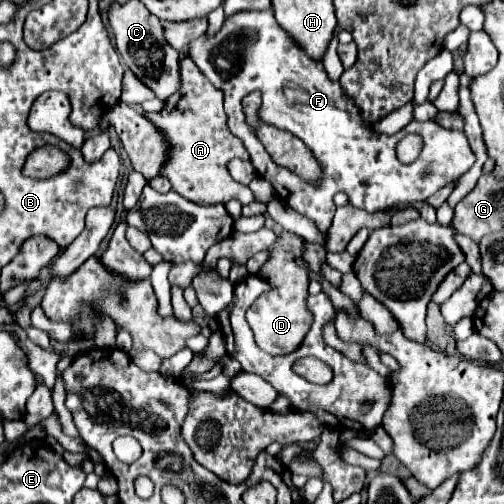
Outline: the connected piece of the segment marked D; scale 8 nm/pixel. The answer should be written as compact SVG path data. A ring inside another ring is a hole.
M283 230L275 244L269 248L269 260L259 268L259 276L267 280L271 286L269 292L263 292L247 310L247 324L255 334L255 344L267 354L289 354L299 348L305 332L309 332L309 324L313 316L309 316L309 308L305 308L305 298L309 296L309 272L297 264L303 258L305 242L293 232Z

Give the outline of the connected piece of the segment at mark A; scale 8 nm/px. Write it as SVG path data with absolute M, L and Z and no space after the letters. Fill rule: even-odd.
M181 52L181 90L167 98L161 112L147 114L147 118L157 124L161 136L169 144L161 176L171 180L177 194L197 204L225 204L231 198L237 198L245 206L255 201L250 188L235 182L227 168L233 158L249 160L249 154L241 140L229 132L221 90L213 88L213 84L201 76L199 68L185 52Z

